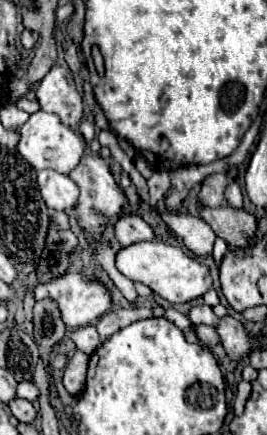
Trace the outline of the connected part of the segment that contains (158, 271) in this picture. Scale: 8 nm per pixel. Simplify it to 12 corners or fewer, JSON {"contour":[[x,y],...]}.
{"contour":[[137,243],[117,269],[171,305],[203,297],[211,271],[187,247]]}

